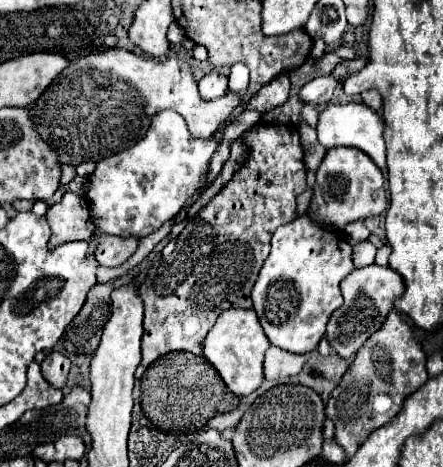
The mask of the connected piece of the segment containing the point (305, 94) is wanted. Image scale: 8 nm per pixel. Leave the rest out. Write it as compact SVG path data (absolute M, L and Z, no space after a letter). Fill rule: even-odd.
M332 75L326 77L316 77L310 83L306 83L300 91L298 97L302 103L312 103L312 105L326 105L332 99L332 91L338 85L338 81Z

